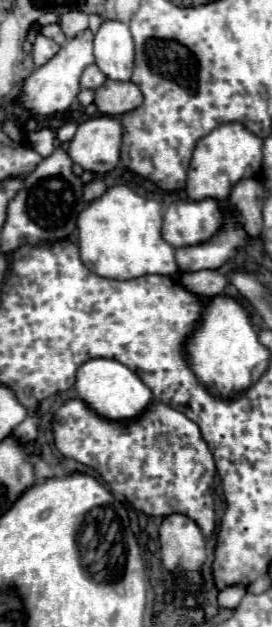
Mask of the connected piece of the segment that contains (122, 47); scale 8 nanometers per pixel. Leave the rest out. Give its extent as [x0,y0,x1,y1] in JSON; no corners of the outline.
[95,20,135,80]

